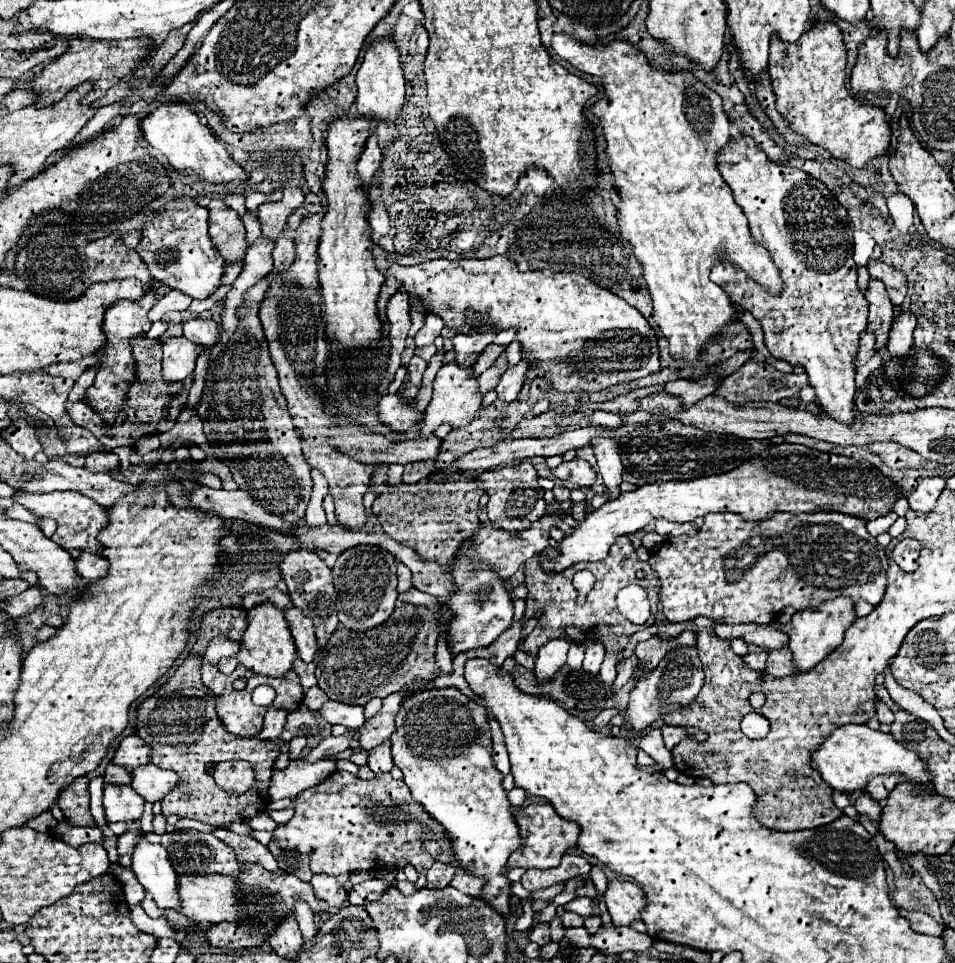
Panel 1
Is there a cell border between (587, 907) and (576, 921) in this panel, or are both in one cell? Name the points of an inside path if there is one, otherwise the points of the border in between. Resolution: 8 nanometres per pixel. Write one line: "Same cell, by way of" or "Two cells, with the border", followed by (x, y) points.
Two cells, with the border (561, 905), (566, 912), (576, 913), (577, 915), (580, 915), (584, 918)

